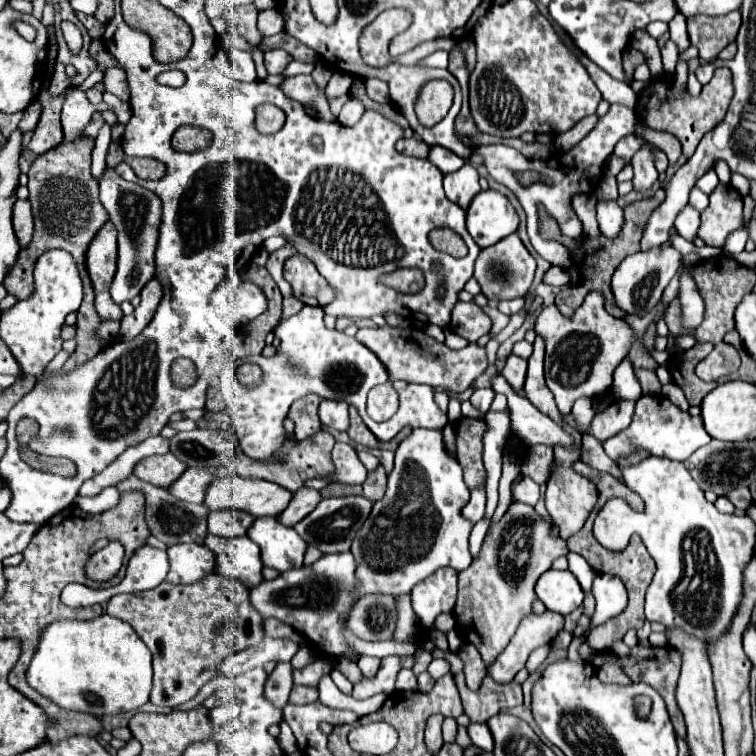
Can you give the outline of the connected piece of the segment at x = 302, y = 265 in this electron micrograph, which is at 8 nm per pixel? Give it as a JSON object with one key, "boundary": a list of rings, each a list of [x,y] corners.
{"boundary":[[[295,254],[285,262],[285,280],[291,284],[293,294],[309,306],[327,306],[333,302],[337,292],[317,272],[313,262],[303,254]]]}

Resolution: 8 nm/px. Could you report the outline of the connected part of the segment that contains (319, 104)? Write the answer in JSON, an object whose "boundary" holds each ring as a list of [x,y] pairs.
{"boundary":[[[301,74],[301,76],[293,76],[293,78],[285,78],[283,84],[281,84],[281,90],[289,98],[293,98],[293,100],[297,100],[301,104],[305,104],[305,102],[313,104],[317,108],[319,116],[325,122],[333,122],[335,120],[333,112],[329,110],[329,102],[325,100],[325,94],[315,86],[315,82],[313,82],[311,76],[303,76]]]}

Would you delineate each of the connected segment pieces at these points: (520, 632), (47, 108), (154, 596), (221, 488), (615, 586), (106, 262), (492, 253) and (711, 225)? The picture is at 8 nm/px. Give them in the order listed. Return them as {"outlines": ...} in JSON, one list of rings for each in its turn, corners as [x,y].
{"outlines":[[[[543,612],[543,614],[529,614],[519,624],[515,636],[507,644],[507,648],[497,656],[493,666],[489,668],[491,676],[497,682],[511,682],[515,674],[525,666],[529,654],[551,642],[557,632],[563,628],[563,616],[557,612]]],[[[43,88],[37,98],[43,106],[43,112],[41,112],[39,124],[31,136],[31,142],[29,142],[29,150],[35,152],[37,156],[53,150],[63,140],[59,118],[61,118],[61,106],[63,106],[65,96],[67,96],[67,92],[59,94],[59,98],[51,98],[49,88]]],[[[211,574],[211,578],[203,578],[191,586],[175,586],[169,582],[161,582],[157,588],[149,592],[135,592],[135,594],[119,594],[109,600],[107,612],[129,622],[139,638],[147,644],[153,654],[153,690],[151,702],[155,706],[175,708],[191,700],[199,688],[217,676],[217,666],[239,650],[249,646],[257,646],[263,640],[263,618],[247,600],[249,590],[237,582],[235,578],[225,578],[221,574]]],[[[229,474],[229,476],[213,480],[213,484],[209,484],[203,504],[209,510],[223,510],[223,508],[245,510],[245,512],[253,514],[255,518],[259,518],[259,516],[277,516],[281,510],[285,510],[285,506],[289,504],[291,498],[293,498],[293,494],[289,490],[285,490],[273,482],[257,480],[257,478],[241,478],[237,474]]],[[[597,574],[593,580],[593,596],[595,596],[597,608],[591,616],[589,628],[595,628],[595,626],[607,622],[609,618],[621,614],[627,606],[627,592],[625,592],[621,578],[617,578],[617,576]]],[[[105,222],[93,238],[93,244],[87,250],[87,270],[95,288],[95,308],[99,316],[121,320],[123,312],[109,296],[113,274],[117,270],[117,230],[111,222]]],[[[511,234],[503,238],[501,242],[497,242],[495,246],[481,250],[481,254],[475,260],[473,276],[477,278],[477,282],[481,284],[481,292],[489,300],[501,302],[501,300],[511,300],[511,298],[523,298],[531,288],[533,274],[535,274],[535,258],[527,252],[521,238],[517,234]]],[[[719,182],[709,200],[709,206],[701,212],[701,226],[697,236],[707,246],[723,248],[727,236],[739,230],[743,224],[743,198],[733,186]]]]}

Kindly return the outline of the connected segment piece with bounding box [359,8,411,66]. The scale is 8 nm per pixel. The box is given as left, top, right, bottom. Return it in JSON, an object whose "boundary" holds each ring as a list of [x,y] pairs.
{"boundary":[[[403,8],[385,10],[377,16],[361,34],[359,38],[359,50],[363,56],[363,62],[369,66],[387,66],[393,58],[389,56],[387,48],[393,36],[403,32],[411,24],[411,12]]]}

